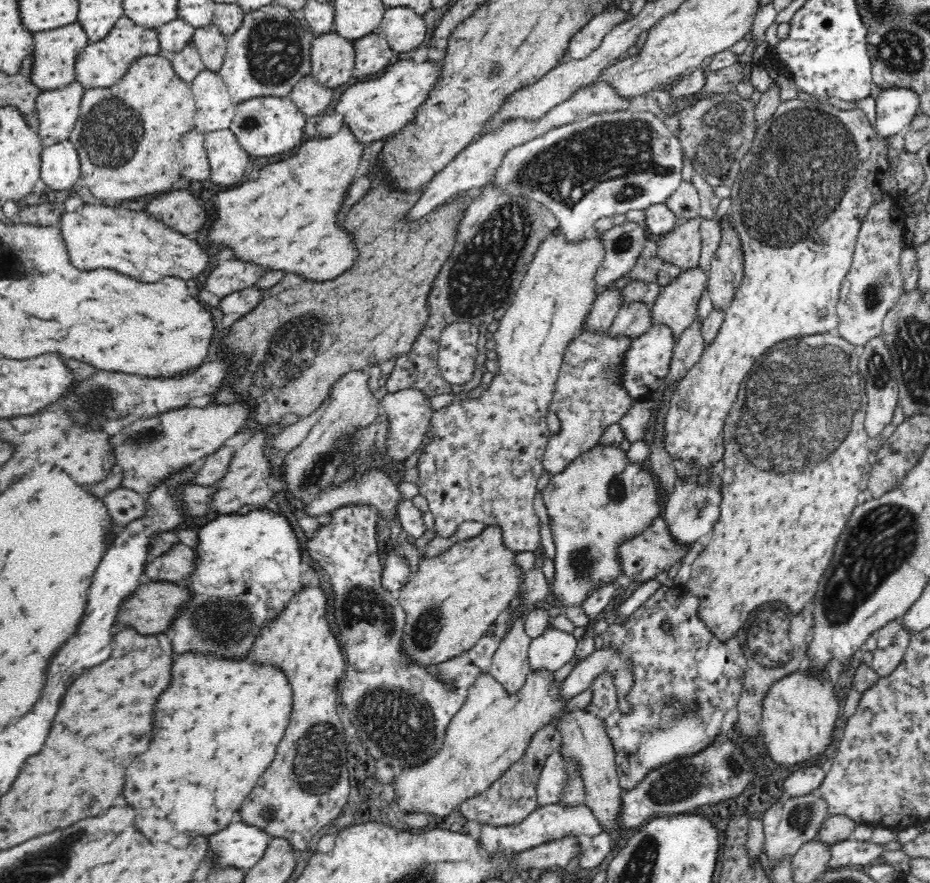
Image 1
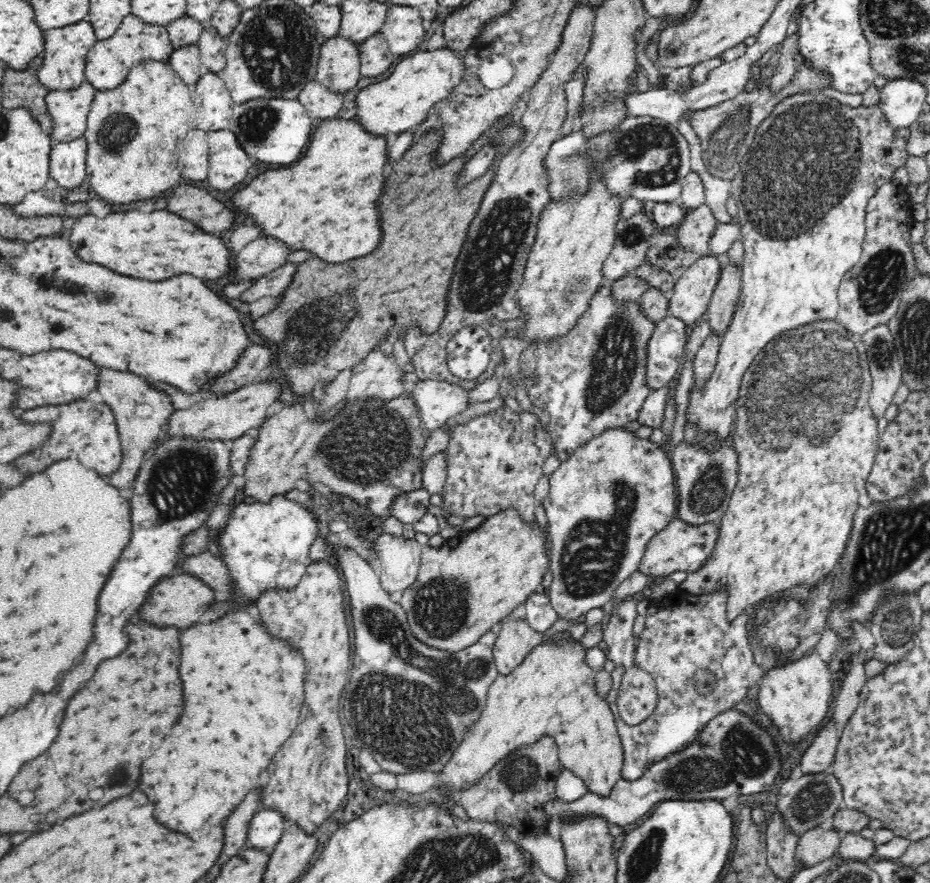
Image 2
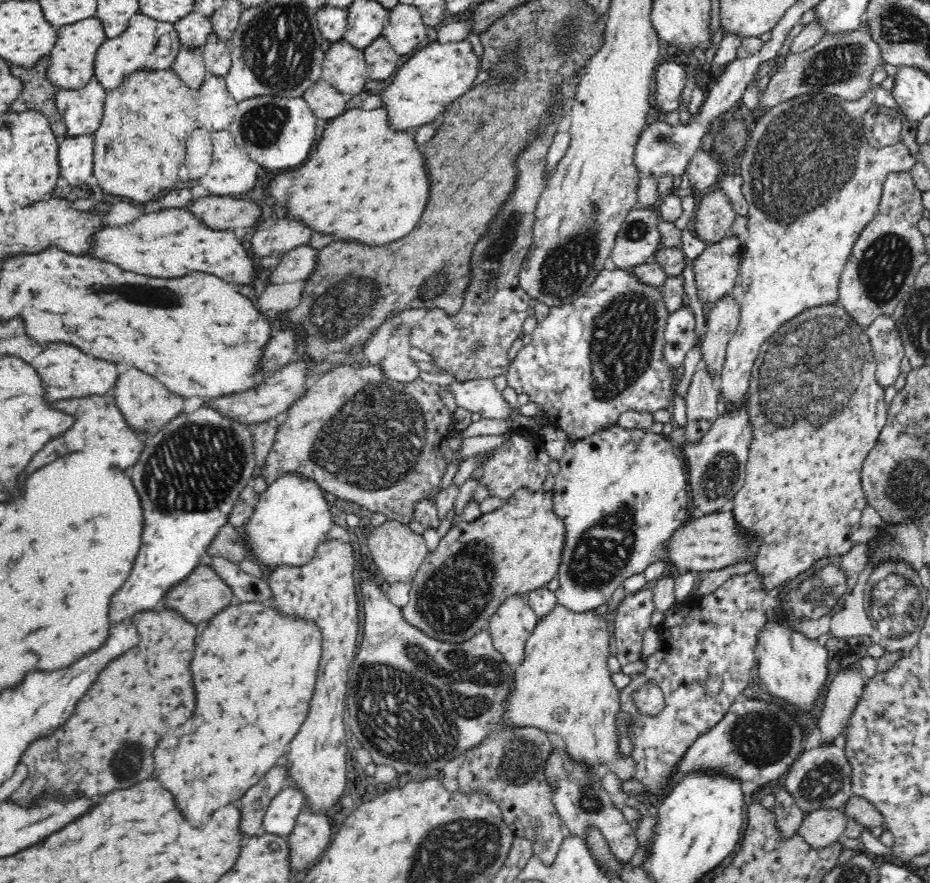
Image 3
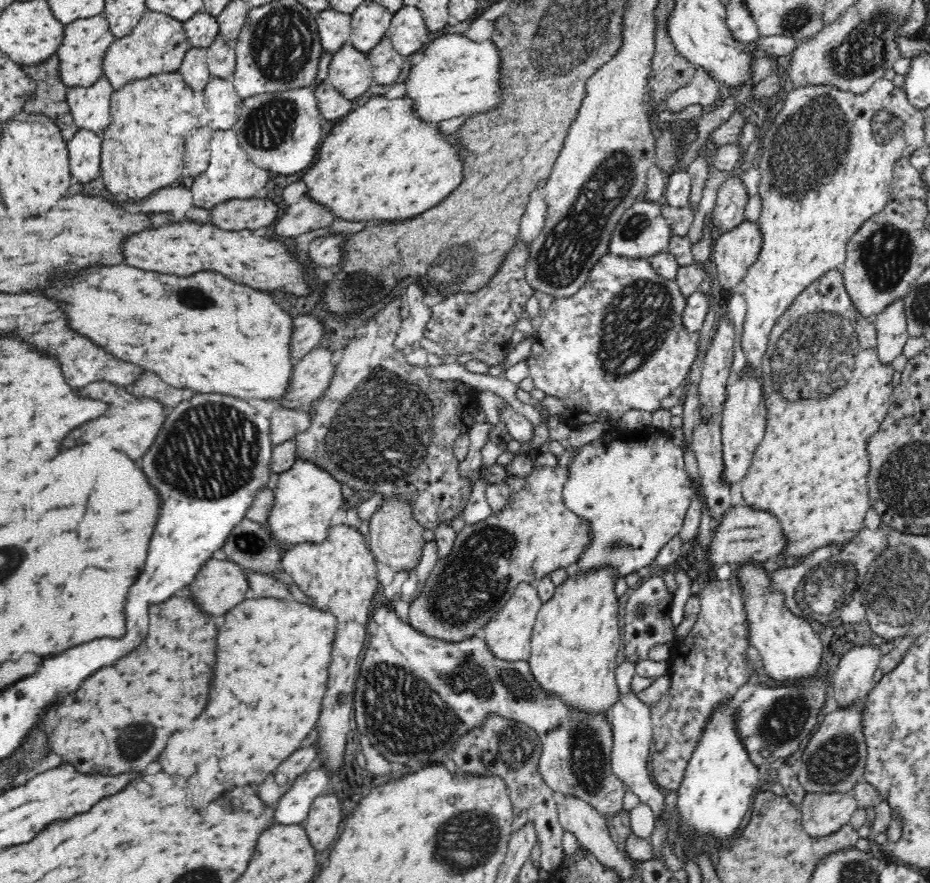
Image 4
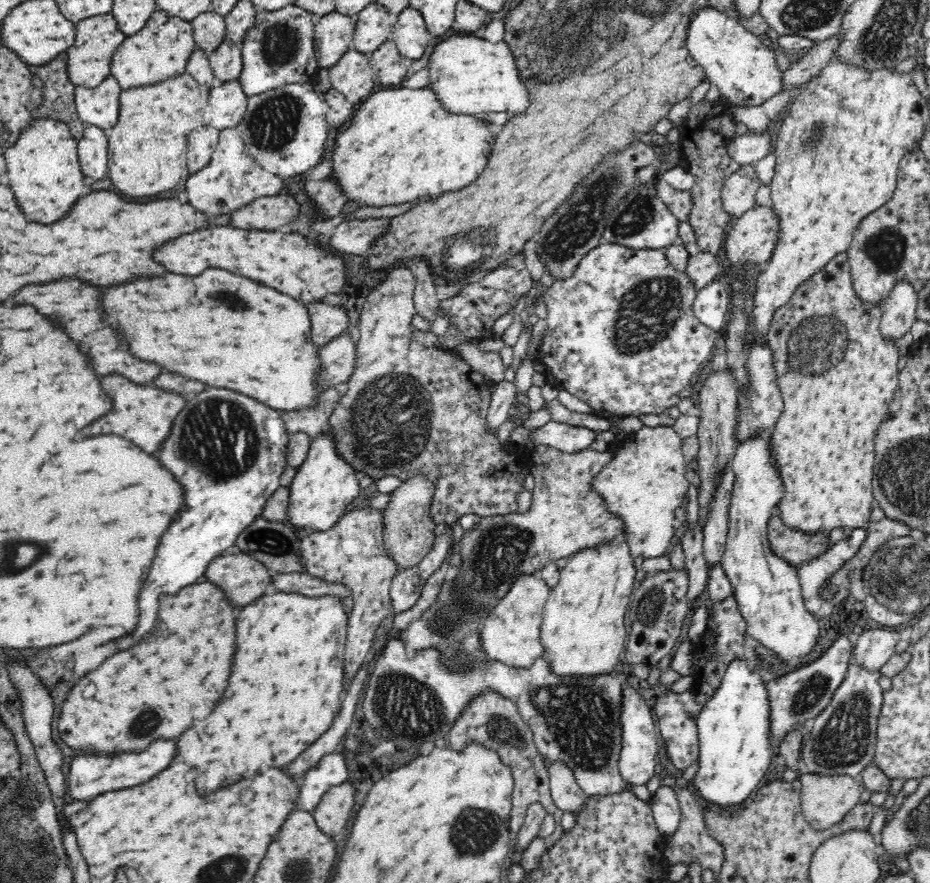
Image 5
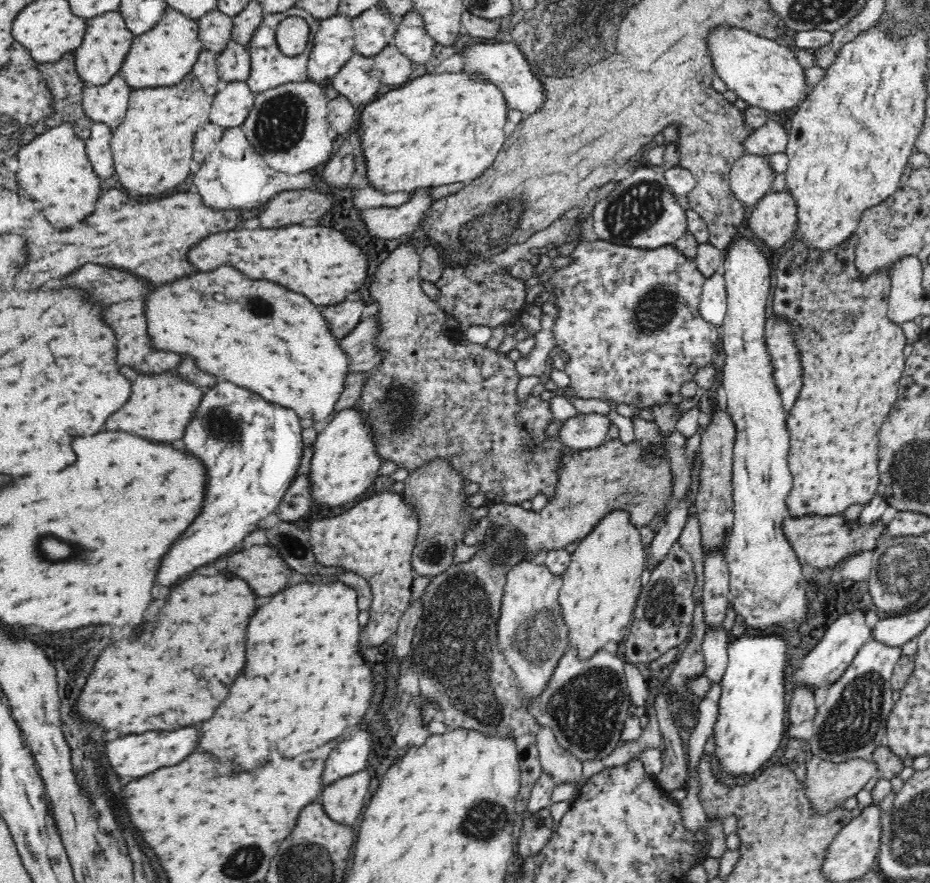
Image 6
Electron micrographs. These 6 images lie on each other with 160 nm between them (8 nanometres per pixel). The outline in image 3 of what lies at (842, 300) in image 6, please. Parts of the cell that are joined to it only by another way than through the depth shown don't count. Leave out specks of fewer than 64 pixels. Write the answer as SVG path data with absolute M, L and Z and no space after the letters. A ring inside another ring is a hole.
M839 304L826 305L808 309L798 314L796 318L785 322L770 338L761 346L758 358L754 362L752 372L750 374L750 382L748 392L743 401L743 406L748 412L748 421L750 421L750 429L752 429L752 440L750 440L750 450L748 462L745 468L746 478L742 488L734 495L732 515L737 523L737 528L742 531L747 540L757 540L759 545L757 554L746 563L753 565L753 571L762 577L762 589L767 592L774 590L781 585L783 589L780 591L778 598L782 600L788 591L805 586L806 578L804 576L812 576L819 574L820 570L827 566L835 566L830 562L830 558L840 558L850 552L854 546L853 536L860 530L860 522L864 506L867 504L867 498L861 487L861 470L863 462L868 453L875 447L878 442L879 434L882 432L883 426L887 419L887 407L884 403L884 389L878 385L875 372L876 364L874 364L874 354L872 354L872 345L868 342L868 336L864 333L864 328L856 324ZM818 352L820 358L830 360L836 366L824 368L824 366L816 366L814 364L814 354Z

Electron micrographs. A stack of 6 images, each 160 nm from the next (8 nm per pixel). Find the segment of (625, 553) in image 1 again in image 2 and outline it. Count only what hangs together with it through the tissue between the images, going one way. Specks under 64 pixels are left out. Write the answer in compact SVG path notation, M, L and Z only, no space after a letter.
M674 518L660 533L657 533L646 546L636 571L652 578L672 574L676 571L698 570L706 560L712 557L717 539L720 522L708 522L704 526L689 526L680 519Z

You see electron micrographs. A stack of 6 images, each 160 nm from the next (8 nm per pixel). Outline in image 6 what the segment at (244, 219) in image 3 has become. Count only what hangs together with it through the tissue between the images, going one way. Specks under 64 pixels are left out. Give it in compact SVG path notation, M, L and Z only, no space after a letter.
M301 189L283 191L267 202L258 214L258 222L262 228L278 228L324 216L332 206L332 196Z

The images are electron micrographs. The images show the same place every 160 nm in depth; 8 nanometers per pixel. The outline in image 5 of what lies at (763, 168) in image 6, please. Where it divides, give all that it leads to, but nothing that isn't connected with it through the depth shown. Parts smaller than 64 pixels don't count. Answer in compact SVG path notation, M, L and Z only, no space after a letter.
M753 164L741 165L724 182L721 189L722 209L730 215L730 218L740 218L756 205L755 196L760 185Z

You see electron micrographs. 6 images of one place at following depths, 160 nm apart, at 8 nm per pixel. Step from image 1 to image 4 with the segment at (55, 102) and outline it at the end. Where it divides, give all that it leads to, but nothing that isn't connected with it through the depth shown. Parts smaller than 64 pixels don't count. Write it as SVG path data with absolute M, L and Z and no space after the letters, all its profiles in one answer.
M105 76L88 88L68 87L66 102L78 130L90 130L101 134L102 130L110 125L110 96L112 86Z

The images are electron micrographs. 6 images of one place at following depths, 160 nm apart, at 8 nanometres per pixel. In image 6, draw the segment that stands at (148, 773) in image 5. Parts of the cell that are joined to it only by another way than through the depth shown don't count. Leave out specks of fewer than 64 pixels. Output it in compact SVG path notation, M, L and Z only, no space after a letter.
M180 728L174 732L146 732L140 736L130 734L130 736L109 737L104 745L104 758L119 780L125 776L130 776L132 780L139 779L158 768L182 762L196 748L198 738L200 738L198 728Z

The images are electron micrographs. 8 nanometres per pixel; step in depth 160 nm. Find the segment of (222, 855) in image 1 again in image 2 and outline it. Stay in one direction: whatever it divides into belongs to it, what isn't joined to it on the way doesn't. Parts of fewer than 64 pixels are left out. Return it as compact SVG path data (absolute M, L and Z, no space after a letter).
M261 809L249 820L246 830L247 847L254 847L264 853L269 852L280 840L285 827L284 817L280 811Z

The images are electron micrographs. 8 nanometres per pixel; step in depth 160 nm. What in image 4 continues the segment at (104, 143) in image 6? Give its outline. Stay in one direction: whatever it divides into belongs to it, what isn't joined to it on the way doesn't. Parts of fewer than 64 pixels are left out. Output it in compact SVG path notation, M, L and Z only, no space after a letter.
M79 130L66 141L70 174L78 178L78 182L90 182L96 176L101 176L100 148L102 136L90 130Z

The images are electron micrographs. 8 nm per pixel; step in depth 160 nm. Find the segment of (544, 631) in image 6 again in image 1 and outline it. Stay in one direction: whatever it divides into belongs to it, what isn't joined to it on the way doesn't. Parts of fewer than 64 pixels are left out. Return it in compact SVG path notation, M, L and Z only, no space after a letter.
M525 616L515 618L510 632L499 642L489 673L502 685L508 695L516 694L524 686L528 669L530 637L524 631Z

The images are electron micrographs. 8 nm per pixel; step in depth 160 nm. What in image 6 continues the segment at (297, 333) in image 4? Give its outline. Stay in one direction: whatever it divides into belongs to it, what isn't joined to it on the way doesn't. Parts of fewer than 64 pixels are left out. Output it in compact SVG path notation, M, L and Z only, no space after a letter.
M347 298L336 306L326 306L322 314L326 314L330 335L337 339L346 336L361 322L360 314L364 308L366 308L364 301L352 301Z

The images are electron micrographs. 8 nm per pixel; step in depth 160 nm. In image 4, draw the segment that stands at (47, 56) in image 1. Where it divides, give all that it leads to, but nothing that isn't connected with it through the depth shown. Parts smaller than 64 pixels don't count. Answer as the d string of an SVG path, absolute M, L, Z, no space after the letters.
M102 16L82 18L74 24L68 24L66 34L64 34L64 42L56 52L56 56L60 60L59 76L61 82L67 87L88 88L94 85L102 77L102 60L104 60L104 54L112 42L114 42L114 36L110 34L108 21L104 20Z

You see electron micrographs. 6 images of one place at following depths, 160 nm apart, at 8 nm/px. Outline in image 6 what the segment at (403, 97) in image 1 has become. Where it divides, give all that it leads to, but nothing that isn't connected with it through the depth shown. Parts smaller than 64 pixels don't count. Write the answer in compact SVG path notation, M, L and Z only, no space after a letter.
M514 43L470 44L458 53L463 61L460 72L468 74L475 80L494 84L501 92L507 109L517 110L524 116L532 115L544 105L542 84L535 78L525 55Z

